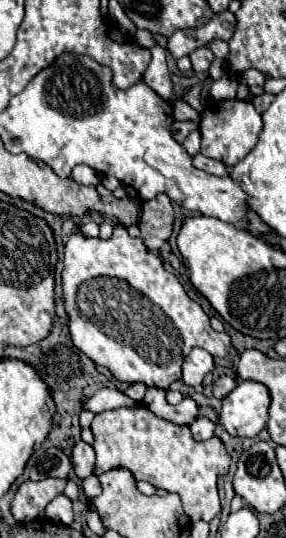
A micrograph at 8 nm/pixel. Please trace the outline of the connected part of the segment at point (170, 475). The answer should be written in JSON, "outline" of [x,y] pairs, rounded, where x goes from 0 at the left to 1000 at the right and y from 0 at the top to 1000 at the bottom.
{"outline":[[[507,753],[465,760],[395,760],[339,768],[318,801],[332,809],[332,879],[360,879],[402,868],[444,868],[472,890],[521,894],[549,909],[619,916],[640,935],[640,950],[668,968],[738,968],[766,957],[766,916],[759,890],[794,883],[808,868],[808,846],[766,812],[731,820],[682,820],[654,790],[563,779],[528,768]]]}

